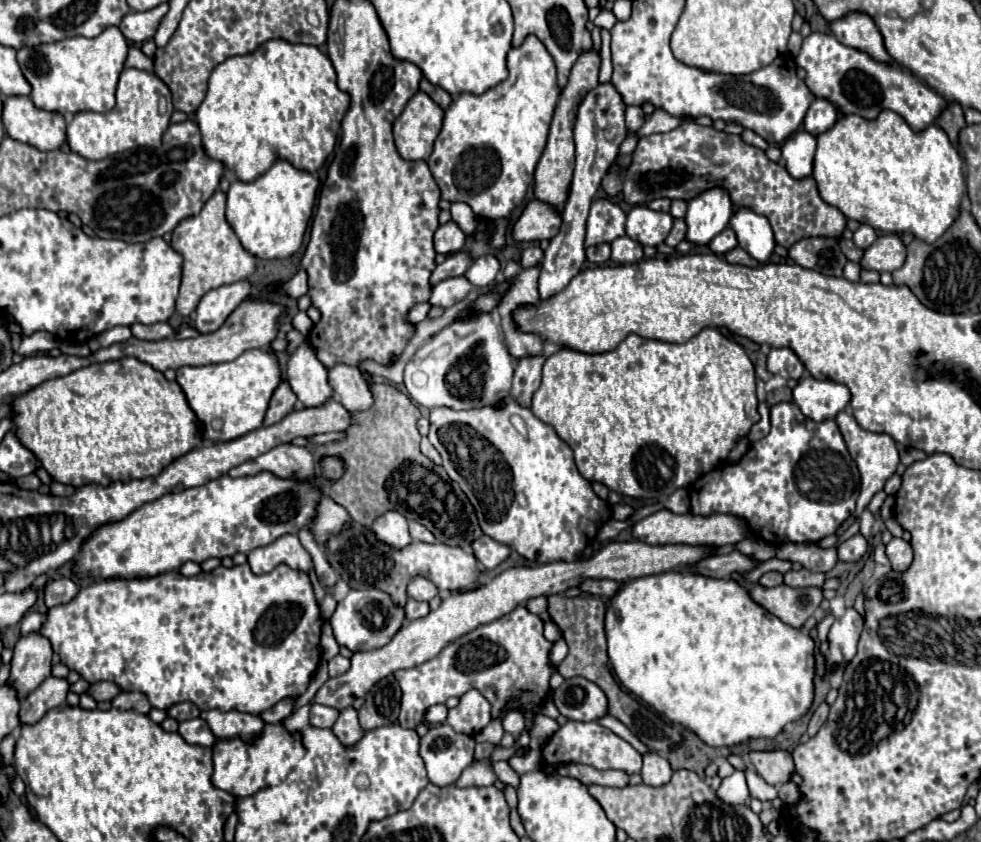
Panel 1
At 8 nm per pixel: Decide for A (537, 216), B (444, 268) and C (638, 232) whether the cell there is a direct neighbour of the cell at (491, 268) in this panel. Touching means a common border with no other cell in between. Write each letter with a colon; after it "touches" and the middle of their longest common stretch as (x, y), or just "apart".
A: apart
B: touches (469, 267)
C: apart

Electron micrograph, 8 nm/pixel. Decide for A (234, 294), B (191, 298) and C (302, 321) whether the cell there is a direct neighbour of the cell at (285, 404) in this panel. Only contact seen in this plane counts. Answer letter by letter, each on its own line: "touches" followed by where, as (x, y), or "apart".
A: apart
B: apart
C: apart

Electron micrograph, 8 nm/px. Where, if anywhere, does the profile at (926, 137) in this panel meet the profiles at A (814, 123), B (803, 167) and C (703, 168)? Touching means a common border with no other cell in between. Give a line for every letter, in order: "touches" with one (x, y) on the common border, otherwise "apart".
A: touches (830, 126)
B: touches (814, 155)
C: touches (828, 202)

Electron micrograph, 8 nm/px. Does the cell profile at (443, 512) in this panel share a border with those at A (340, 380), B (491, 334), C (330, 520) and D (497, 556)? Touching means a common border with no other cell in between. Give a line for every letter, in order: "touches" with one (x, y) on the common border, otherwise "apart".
A: touches (372, 399)
B: touches (414, 401)
C: touches (340, 505)
D: touches (473, 539)

